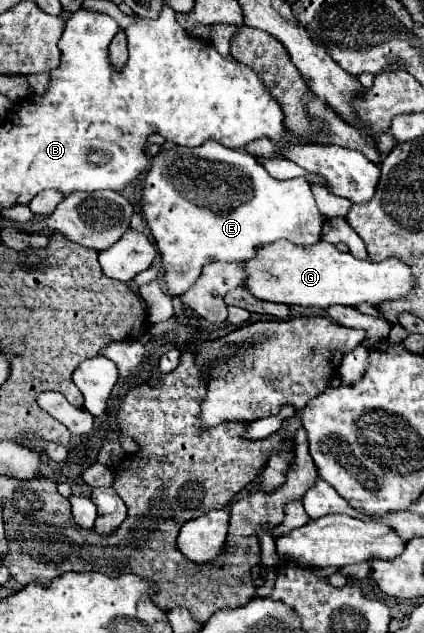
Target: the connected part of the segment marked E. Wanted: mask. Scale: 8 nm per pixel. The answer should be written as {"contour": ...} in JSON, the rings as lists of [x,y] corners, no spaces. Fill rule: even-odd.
{"contour":[[[205,141],[199,147],[165,143],[151,159],[141,209],[155,243],[159,239],[167,295],[171,297],[185,293],[205,263],[243,263],[255,257],[255,247],[277,239],[313,245],[321,239],[323,227],[305,177],[277,181],[253,155],[215,141]]]}

